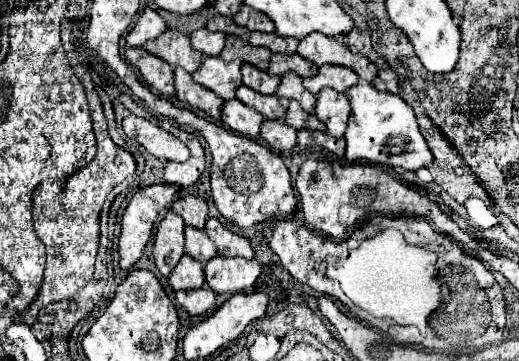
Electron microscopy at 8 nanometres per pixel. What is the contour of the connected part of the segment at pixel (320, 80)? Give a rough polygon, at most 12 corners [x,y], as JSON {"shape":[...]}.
{"shape":[[322,65],[316,77],[304,79],[310,93],[332,87],[340,93],[360,81],[352,69]]}

